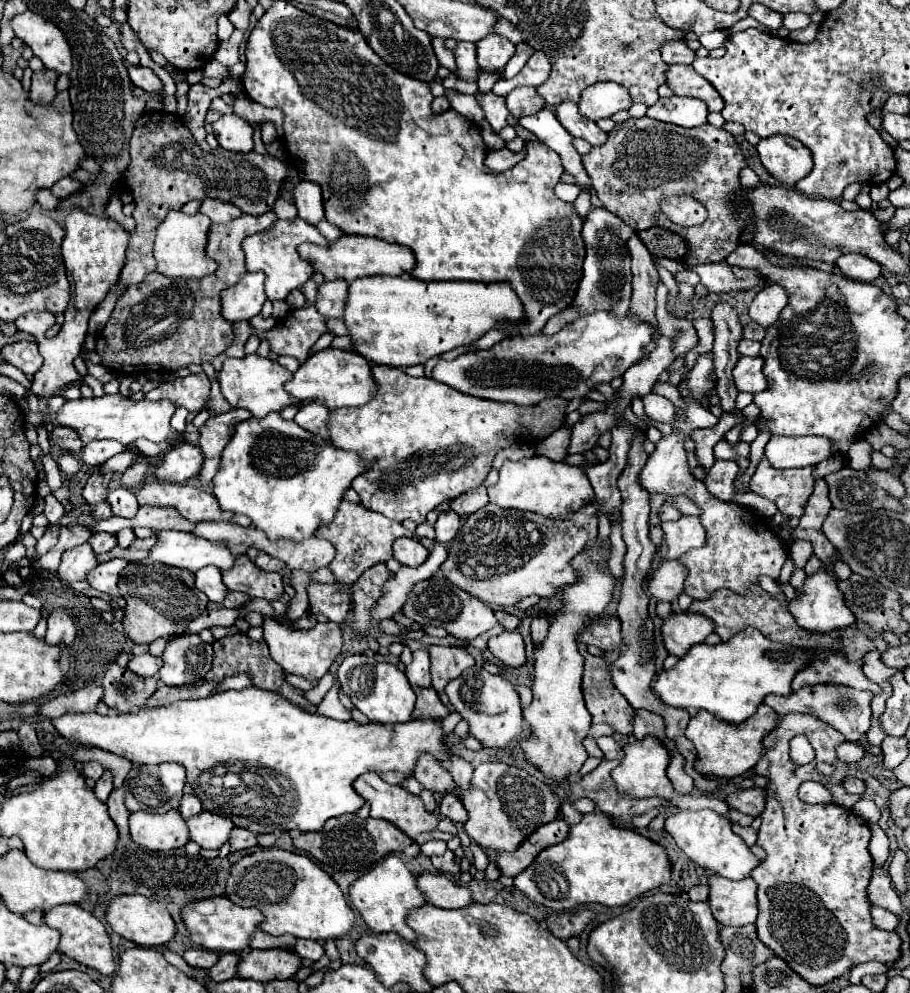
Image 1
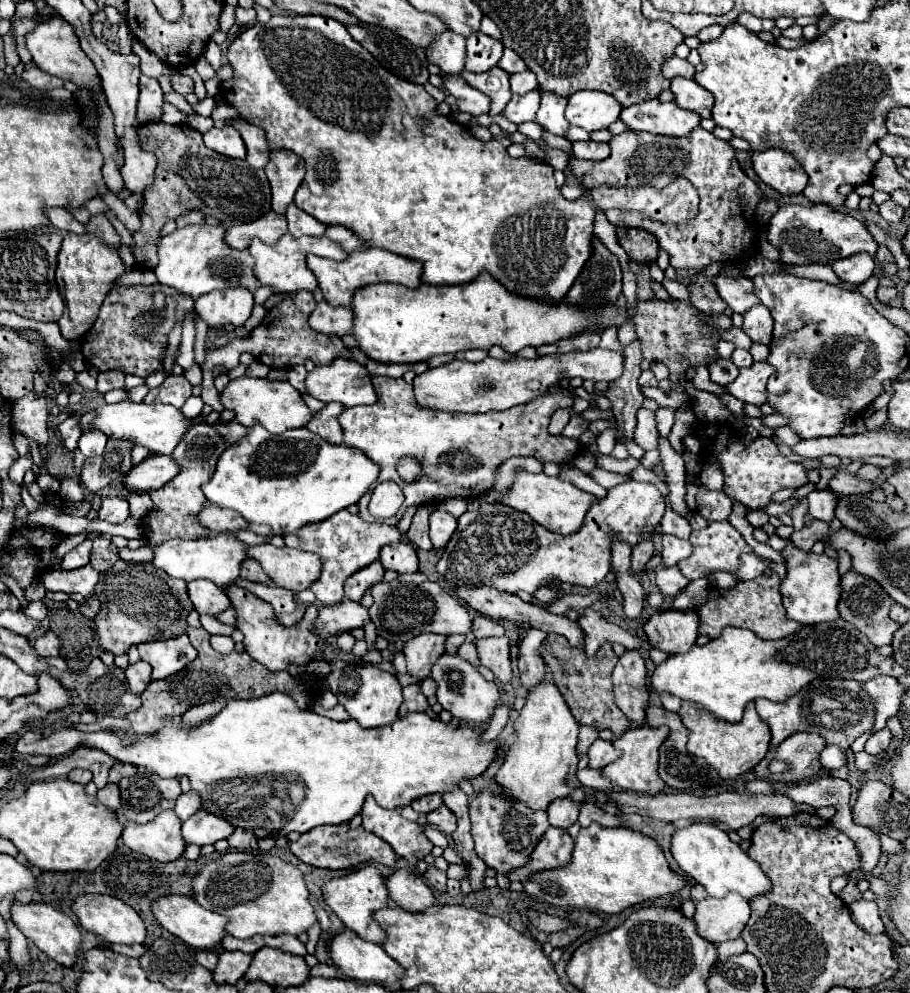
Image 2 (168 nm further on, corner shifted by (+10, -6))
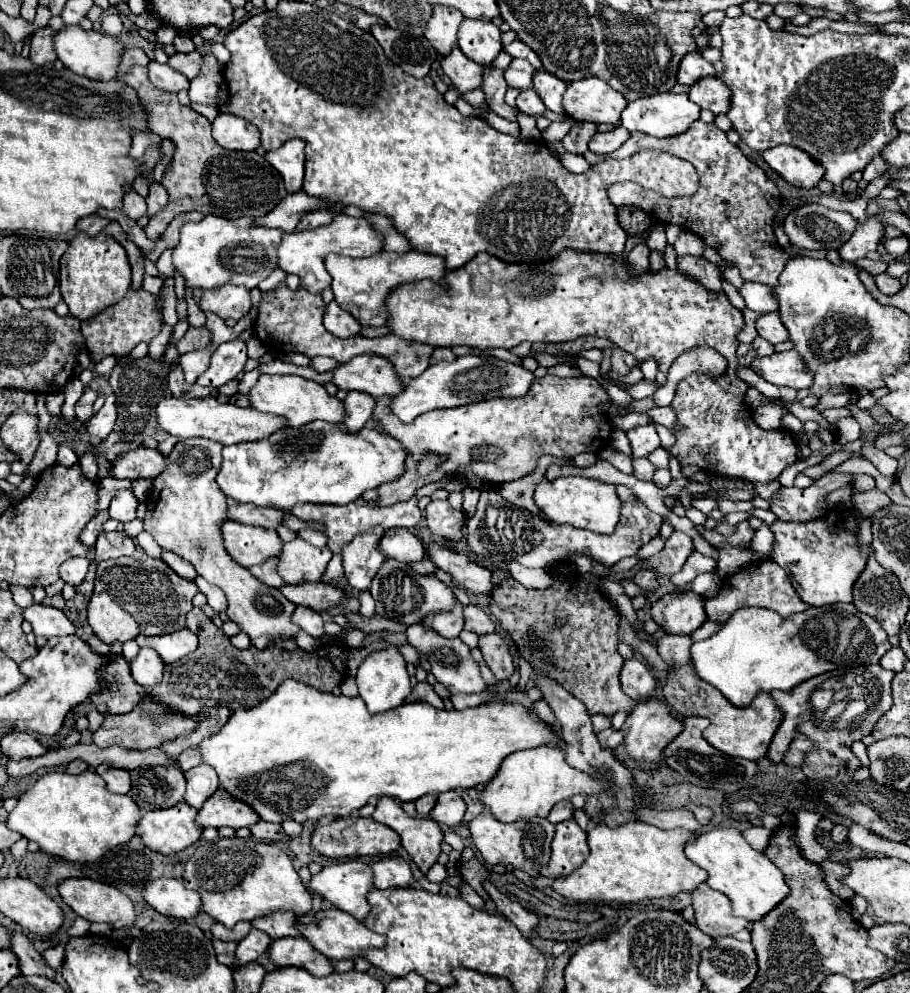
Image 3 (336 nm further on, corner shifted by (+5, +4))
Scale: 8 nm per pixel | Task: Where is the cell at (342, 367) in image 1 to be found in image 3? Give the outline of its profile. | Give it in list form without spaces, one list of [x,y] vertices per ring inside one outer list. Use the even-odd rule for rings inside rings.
[[[358,355],[332,373],[336,387],[344,391],[364,391],[372,397],[382,397],[398,395],[404,389],[394,365],[378,355]]]

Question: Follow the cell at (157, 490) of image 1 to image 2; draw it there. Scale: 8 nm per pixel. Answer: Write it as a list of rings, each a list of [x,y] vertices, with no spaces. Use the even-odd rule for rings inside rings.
[[[209,505],[209,507],[201,509],[197,513],[197,521],[201,525],[205,525],[207,529],[217,531],[217,533],[239,531],[239,529],[247,527],[245,519],[241,515],[237,515],[237,511],[233,511],[233,509],[221,509],[221,507],[215,507],[215,505]]]

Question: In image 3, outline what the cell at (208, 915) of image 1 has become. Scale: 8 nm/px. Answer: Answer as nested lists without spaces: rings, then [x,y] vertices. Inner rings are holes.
[[[154,879],[144,885],[144,901],[158,913],[174,919],[192,919],[200,907],[200,895],[184,887],[182,879]]]

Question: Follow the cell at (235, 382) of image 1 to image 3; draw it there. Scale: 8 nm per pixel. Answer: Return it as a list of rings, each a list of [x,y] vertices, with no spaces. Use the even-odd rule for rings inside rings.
[[[260,375],[258,383],[250,391],[250,403],[254,409],[262,413],[274,413],[286,417],[290,421],[290,427],[300,427],[316,419],[330,421],[330,423],[344,421],[342,401],[338,397],[328,395],[320,383],[298,375]]]

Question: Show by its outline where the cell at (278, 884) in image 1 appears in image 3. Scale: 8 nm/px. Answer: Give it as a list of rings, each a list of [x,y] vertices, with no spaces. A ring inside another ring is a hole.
[[[218,839],[200,845],[184,867],[184,885],[202,897],[202,909],[214,921],[232,929],[238,921],[252,921],[272,911],[308,913],[312,909],[310,891],[302,885],[290,857],[270,843],[256,843],[250,839]]]

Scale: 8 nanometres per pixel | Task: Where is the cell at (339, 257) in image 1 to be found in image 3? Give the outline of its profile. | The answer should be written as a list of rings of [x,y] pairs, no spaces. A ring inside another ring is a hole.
[[[382,251],[366,259],[328,255],[326,269],[332,275],[332,291],[334,291],[336,303],[342,309],[346,309],[364,327],[380,327],[388,323],[390,315],[386,309],[386,297],[398,285],[424,281],[424,279],[432,279],[444,285],[444,275],[446,275],[446,263],[442,261],[442,257],[422,253],[422,251],[408,251],[408,253]]]

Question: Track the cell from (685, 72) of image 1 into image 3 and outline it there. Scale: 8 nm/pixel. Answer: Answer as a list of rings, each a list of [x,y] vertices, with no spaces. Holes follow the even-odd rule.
[[[704,77],[690,89],[690,99],[702,109],[710,109],[714,115],[720,115],[730,107],[730,89],[726,89],[718,77]]]

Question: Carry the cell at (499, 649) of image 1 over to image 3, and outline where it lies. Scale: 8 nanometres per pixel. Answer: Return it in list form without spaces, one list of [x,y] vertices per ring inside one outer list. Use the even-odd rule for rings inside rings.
[[[488,633],[480,637],[480,651],[484,655],[486,665],[490,667],[490,671],[494,673],[494,677],[498,681],[510,679],[512,671],[514,671],[514,659],[510,655],[510,649],[504,641],[502,635],[498,633]]]

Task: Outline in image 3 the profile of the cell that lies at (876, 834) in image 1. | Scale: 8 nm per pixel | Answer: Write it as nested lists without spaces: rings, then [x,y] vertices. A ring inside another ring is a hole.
[[[854,895],[854,897],[852,897],[852,901],[850,901],[850,905],[852,905],[854,919],[856,919],[856,921],[860,921],[860,919],[862,919],[862,915],[864,915],[864,911],[868,909],[866,899],[864,899],[864,897],[860,897],[860,895]]]

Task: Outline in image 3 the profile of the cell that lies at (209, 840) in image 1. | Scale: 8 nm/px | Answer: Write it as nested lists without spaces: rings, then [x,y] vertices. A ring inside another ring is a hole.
[[[222,787],[208,797],[208,801],[202,805],[202,809],[198,811],[198,823],[202,827],[250,827],[254,823],[258,823],[258,813],[254,813],[254,809],[250,809],[250,805],[242,805],[242,801],[234,801],[234,797],[230,797],[230,793],[226,793]]]

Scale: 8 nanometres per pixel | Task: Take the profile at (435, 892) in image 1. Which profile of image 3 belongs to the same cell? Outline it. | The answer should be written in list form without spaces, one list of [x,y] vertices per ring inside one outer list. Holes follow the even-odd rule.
[[[384,857],[372,863],[374,873],[374,889],[388,889],[388,887],[408,887],[412,885],[414,877],[410,865],[400,857]]]

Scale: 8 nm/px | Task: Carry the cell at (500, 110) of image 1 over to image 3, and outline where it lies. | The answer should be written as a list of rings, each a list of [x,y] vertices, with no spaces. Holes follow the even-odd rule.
[[[454,45],[454,49],[442,57],[440,61],[442,71],[452,79],[454,87],[460,93],[466,93],[470,89],[480,89],[482,83],[482,65],[474,63],[472,59],[468,59],[458,45]]]

